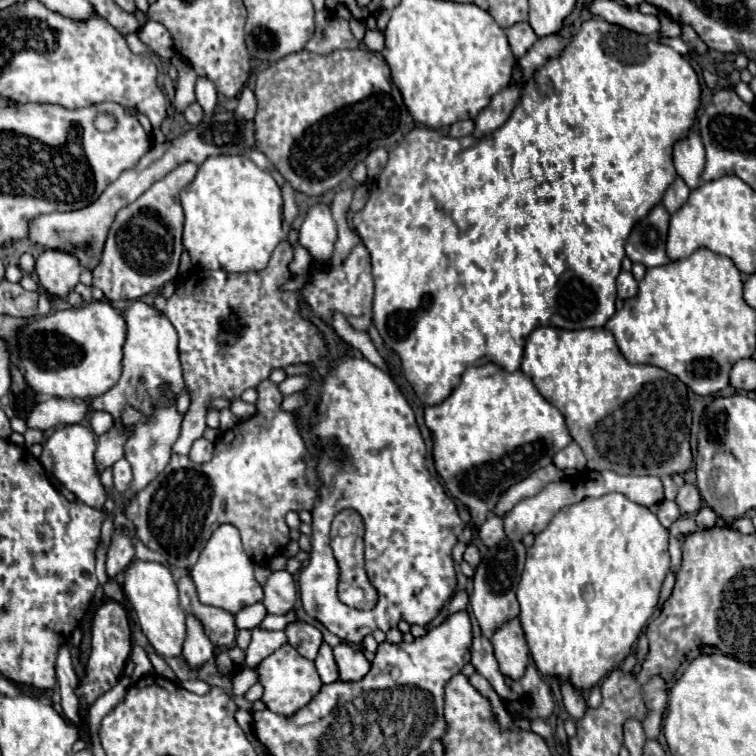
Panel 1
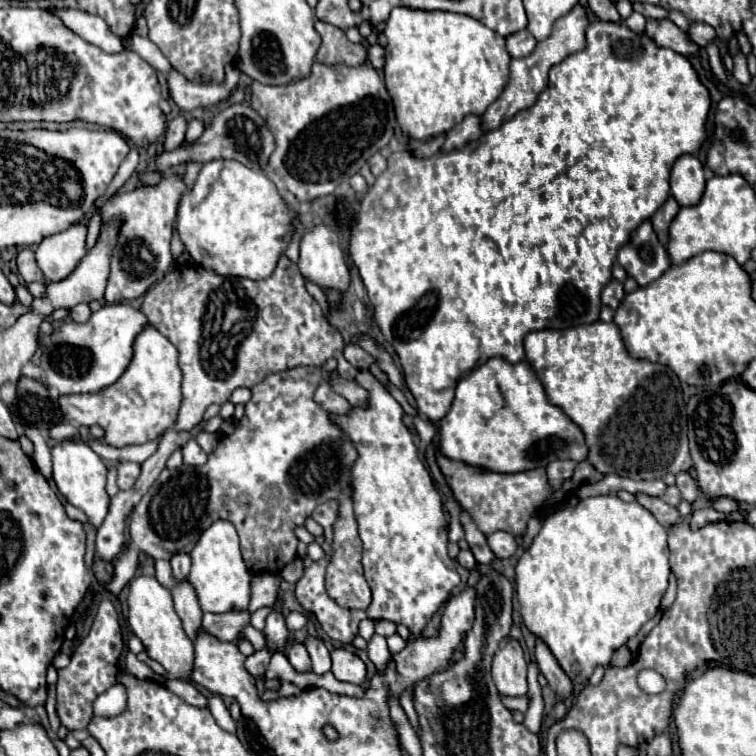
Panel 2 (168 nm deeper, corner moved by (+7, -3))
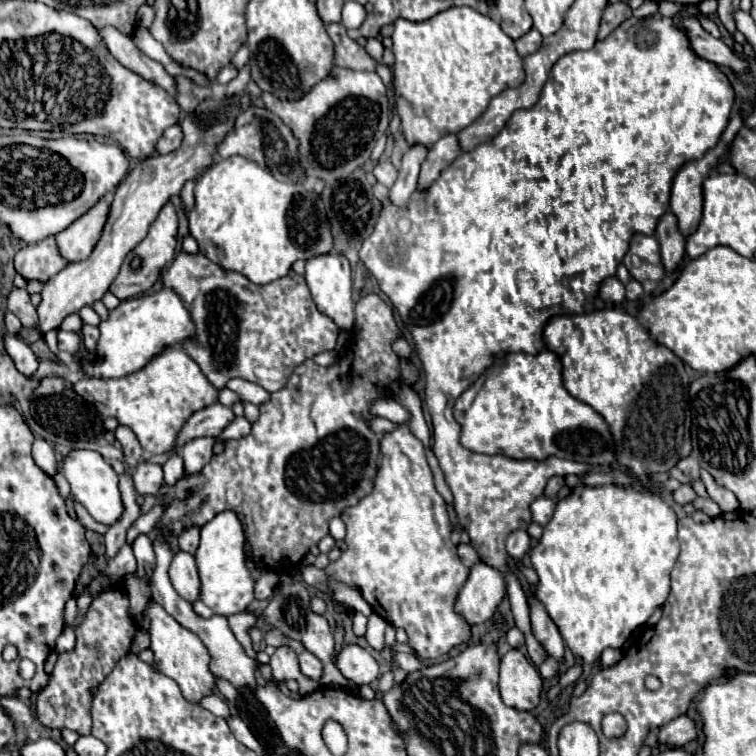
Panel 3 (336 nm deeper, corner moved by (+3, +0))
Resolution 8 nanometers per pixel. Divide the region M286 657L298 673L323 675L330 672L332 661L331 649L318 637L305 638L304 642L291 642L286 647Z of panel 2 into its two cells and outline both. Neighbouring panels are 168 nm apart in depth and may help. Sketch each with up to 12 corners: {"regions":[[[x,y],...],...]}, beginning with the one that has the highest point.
{"regions":[[[318,637],[305,638],[314,674],[330,672],[331,649]],[[294,641],[285,650],[298,673],[312,672],[304,644]]]}

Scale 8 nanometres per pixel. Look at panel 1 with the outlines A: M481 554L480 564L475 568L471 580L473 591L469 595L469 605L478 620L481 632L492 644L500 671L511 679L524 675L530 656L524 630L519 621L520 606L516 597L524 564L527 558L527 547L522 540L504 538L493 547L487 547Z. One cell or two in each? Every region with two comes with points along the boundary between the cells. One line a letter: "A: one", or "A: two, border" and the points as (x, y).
A: two, border (518, 617), (514, 616), (502, 622), (491, 633), (490, 637)

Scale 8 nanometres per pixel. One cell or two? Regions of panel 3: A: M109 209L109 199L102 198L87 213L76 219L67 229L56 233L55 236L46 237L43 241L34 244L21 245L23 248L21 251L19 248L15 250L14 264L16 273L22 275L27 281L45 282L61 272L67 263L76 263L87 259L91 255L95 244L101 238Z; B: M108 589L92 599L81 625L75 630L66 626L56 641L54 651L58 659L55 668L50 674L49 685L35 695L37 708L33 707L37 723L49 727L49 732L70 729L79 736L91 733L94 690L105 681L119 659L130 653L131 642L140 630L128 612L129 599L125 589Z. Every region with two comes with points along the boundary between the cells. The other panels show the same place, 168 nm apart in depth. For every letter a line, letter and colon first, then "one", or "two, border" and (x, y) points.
A: two, border (54, 236), (56, 249), (67, 262)
B: two, border (75, 630), (74, 647), (58, 655)

